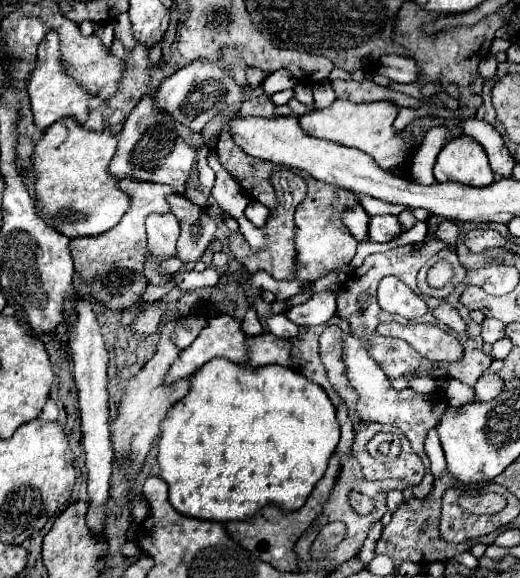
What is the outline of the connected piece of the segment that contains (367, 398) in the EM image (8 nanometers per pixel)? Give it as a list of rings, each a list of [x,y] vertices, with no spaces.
[[[333,315],[329,319],[327,325],[337,325],[341,327],[343,331],[343,361],[345,361],[345,373],[347,373],[347,379],[351,383],[351,387],[357,391],[359,399],[357,399],[357,405],[355,405],[355,415],[361,419],[361,421],[375,421],[375,423],[391,423],[395,425],[411,443],[413,451],[423,459],[423,465],[425,465],[425,477],[419,485],[413,485],[413,497],[417,499],[425,499],[431,489],[433,489],[433,473],[429,471],[429,459],[425,455],[425,449],[423,449],[423,441],[425,441],[425,435],[429,429],[433,429],[443,411],[447,409],[447,401],[445,397],[440,397],[438,393],[432,392],[430,395],[419,395],[419,393],[413,393],[413,391],[395,391],[391,387],[391,381],[387,375],[383,375],[383,371],[379,369],[379,365],[371,359],[371,355],[365,353],[365,347],[363,343],[359,343],[359,339],[355,339],[351,333],[349,333],[349,327],[347,327],[347,321],[343,321],[341,317]]]

